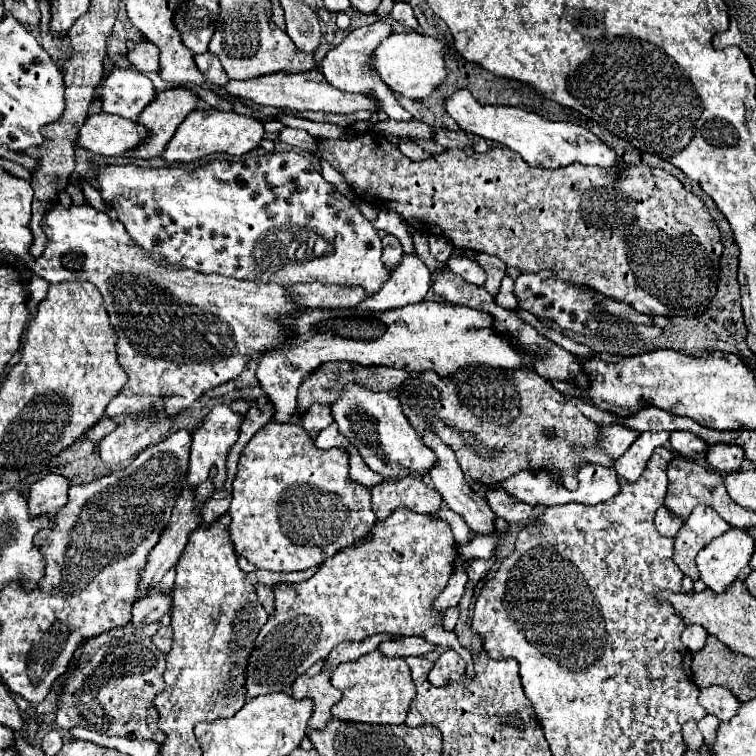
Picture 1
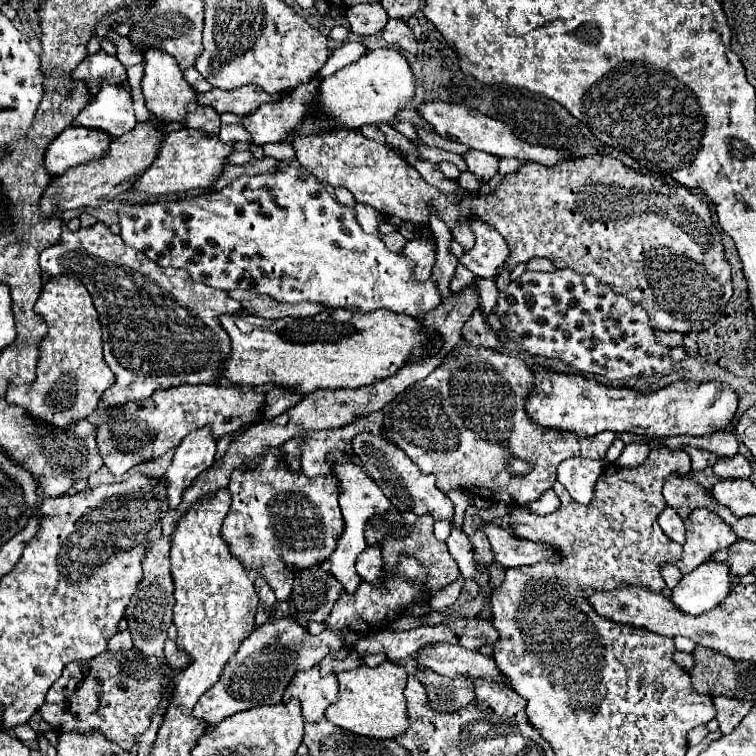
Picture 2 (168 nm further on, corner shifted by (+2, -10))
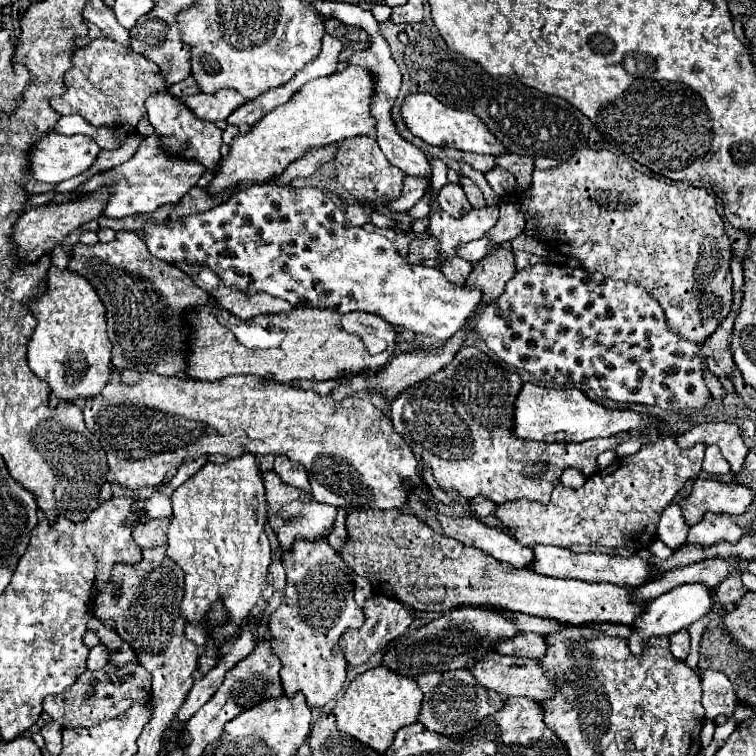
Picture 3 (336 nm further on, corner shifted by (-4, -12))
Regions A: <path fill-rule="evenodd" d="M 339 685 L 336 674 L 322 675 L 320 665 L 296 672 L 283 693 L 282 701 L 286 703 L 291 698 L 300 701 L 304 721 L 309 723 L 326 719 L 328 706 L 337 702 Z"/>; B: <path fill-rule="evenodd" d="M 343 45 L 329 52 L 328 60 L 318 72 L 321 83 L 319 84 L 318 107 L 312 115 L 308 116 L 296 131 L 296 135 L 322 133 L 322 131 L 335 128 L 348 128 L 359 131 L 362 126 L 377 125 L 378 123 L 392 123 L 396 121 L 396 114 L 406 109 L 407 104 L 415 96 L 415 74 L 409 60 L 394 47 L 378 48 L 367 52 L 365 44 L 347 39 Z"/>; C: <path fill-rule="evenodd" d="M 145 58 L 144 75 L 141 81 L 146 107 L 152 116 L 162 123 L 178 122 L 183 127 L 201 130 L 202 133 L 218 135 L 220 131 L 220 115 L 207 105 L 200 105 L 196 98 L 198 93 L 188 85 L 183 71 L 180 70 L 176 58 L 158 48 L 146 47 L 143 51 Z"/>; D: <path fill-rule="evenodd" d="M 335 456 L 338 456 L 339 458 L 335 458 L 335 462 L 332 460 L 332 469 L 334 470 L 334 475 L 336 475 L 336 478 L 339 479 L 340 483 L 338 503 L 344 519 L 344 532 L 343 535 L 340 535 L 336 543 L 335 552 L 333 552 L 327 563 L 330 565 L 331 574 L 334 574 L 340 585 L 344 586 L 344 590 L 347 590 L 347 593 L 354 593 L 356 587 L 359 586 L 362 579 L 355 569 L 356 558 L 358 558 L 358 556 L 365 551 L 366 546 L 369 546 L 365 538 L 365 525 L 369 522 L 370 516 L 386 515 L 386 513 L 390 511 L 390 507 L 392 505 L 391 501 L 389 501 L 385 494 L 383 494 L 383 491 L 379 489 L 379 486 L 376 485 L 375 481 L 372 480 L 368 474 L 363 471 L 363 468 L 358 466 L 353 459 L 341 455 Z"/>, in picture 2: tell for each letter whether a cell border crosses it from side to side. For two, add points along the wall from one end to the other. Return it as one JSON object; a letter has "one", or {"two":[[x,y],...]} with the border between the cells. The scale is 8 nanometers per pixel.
{"A":"one","B":{"two":[[366,51],[353,63],[349,63],[329,77],[321,79]]},"C":"one","D":"one"}

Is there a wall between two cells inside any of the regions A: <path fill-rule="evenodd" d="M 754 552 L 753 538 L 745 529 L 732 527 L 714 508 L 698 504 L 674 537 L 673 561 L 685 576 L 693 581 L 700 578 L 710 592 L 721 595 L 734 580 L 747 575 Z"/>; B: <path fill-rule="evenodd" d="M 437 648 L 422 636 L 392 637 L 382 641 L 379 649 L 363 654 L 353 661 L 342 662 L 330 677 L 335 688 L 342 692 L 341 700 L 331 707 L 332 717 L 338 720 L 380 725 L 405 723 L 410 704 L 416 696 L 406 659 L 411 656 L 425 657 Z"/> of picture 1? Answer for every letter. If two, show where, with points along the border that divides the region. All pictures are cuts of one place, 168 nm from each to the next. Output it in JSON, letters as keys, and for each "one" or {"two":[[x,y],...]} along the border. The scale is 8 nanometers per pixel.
{"A":{"two":[[732,527],[723,534],[711,539],[696,554],[694,564],[698,577]]},"B":{"two":[[378,650],[385,655],[398,655],[405,659]]}}

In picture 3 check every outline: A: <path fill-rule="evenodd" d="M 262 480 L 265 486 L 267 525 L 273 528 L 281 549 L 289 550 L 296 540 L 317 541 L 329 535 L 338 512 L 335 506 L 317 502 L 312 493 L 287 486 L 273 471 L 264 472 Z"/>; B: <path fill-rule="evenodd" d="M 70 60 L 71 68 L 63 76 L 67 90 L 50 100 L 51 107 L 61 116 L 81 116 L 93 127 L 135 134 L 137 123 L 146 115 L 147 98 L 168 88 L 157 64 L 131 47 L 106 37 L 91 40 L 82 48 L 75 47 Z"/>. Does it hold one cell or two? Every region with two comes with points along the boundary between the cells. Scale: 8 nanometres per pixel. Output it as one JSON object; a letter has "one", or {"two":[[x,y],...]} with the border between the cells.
{"A":"one","B":"one"}

